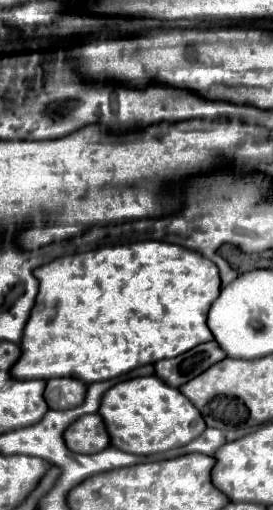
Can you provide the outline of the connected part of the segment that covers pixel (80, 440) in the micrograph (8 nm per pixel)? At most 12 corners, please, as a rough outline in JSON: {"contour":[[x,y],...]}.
{"contour":[[99,413],[83,415],[65,431],[73,453],[99,453],[109,433]]}

